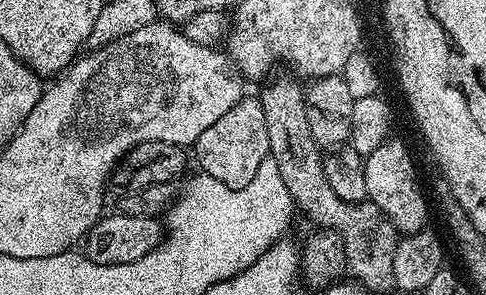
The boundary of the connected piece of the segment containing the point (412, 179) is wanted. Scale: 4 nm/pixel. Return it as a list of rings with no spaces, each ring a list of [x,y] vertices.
[[[388,138],[373,154],[363,161],[367,200],[378,206],[393,222],[396,233],[422,232],[427,224],[427,200],[419,189],[419,176],[415,173],[415,160],[411,152],[396,138]]]

